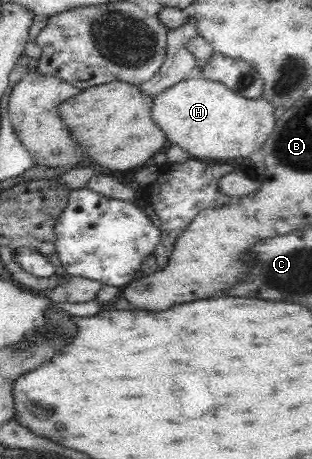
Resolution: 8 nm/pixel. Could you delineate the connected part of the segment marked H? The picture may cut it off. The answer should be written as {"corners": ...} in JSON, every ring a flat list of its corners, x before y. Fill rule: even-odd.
{"corners":[[202,77,178,81,175,85,157,94,152,101,151,118,156,126,165,133,169,143,183,148,191,158,219,159,219,161,237,161,247,158,255,149,266,143,276,124,274,107,264,99,249,99,233,93,224,83]]}

